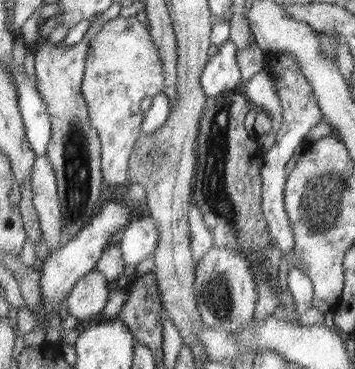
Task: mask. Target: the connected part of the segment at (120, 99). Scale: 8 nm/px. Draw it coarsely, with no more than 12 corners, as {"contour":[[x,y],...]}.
{"contour":[[147,26],[89,42],[83,94],[106,184],[127,184],[141,100],[164,90]]}

